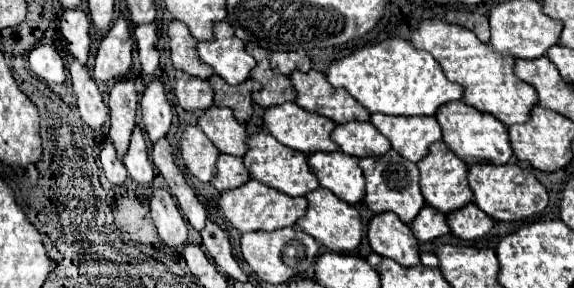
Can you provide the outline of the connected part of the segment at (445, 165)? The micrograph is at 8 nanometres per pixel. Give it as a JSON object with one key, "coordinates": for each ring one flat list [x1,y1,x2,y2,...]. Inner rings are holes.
{"coordinates":[[442,141,432,143,430,149,428,149,428,155,424,159,420,159,416,165,420,169,422,195,424,195,426,203,432,205,434,209,438,209,442,213,450,213,450,211,454,211,454,209,458,209,458,207,462,207,462,205,472,201,472,191,470,191,468,181,466,181,468,167]]}

